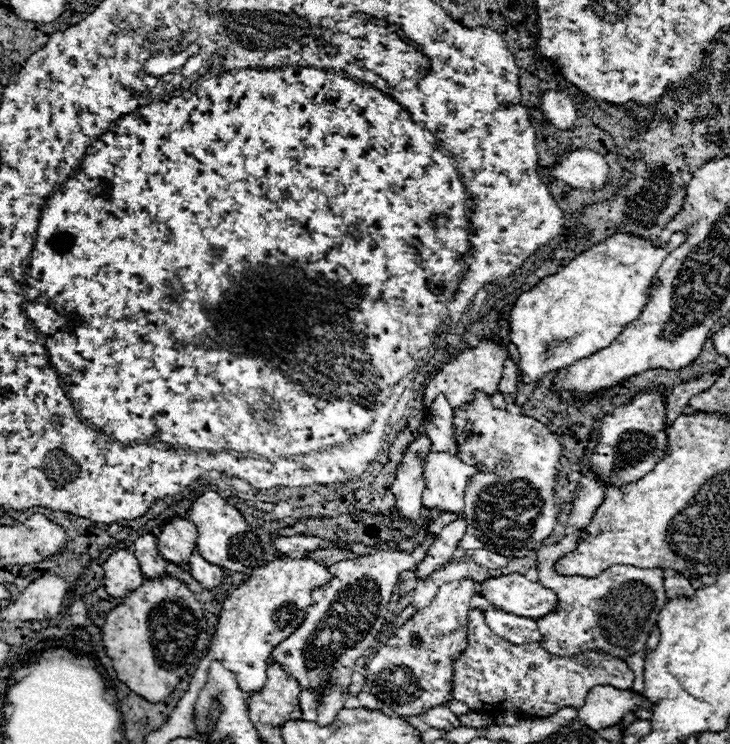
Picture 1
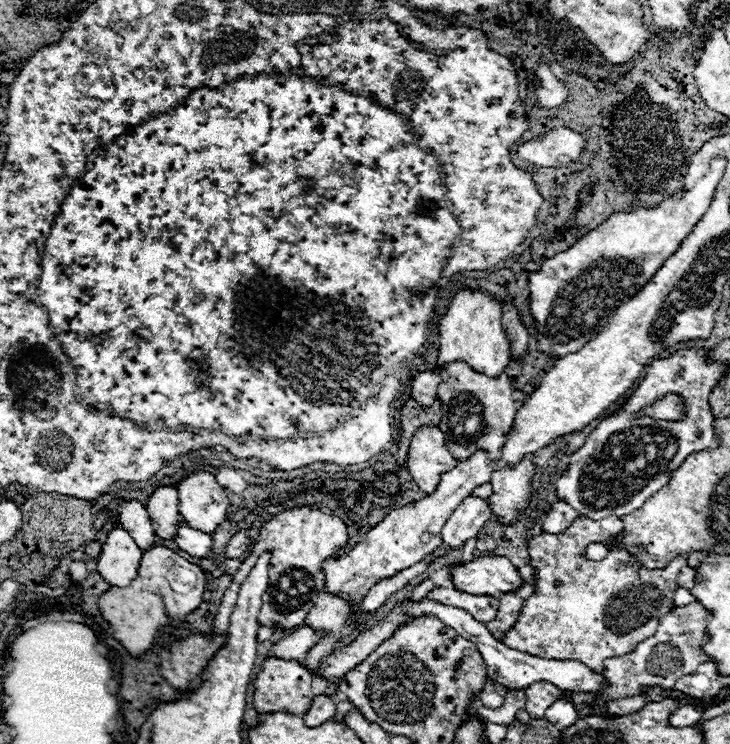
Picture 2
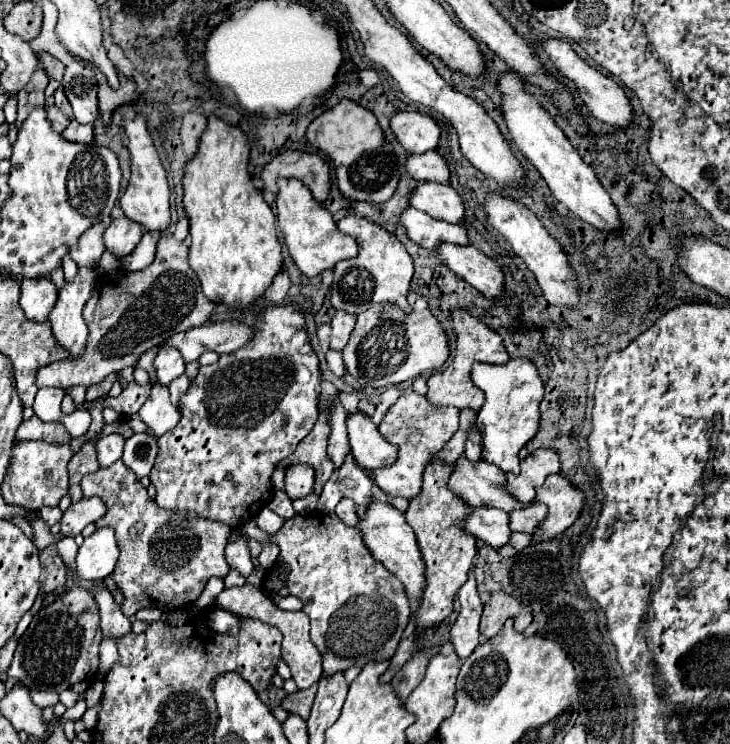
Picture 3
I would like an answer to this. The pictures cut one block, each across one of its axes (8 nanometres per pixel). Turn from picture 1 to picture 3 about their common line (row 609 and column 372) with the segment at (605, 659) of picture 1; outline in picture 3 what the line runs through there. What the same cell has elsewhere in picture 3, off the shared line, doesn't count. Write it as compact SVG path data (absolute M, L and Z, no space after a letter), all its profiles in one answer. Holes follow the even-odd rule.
M404 392L396 404L386 412L384 420L378 426L378 432L396 444L400 448L398 460L392 468L386 470L374 470L378 474L372 474L374 482L390 496L404 496L404 498L414 498L420 492L422 486L422 472L430 458L444 448L444 444L454 436L458 430L458 412L456 408L440 408L432 406L426 396L420 396L416 392Z

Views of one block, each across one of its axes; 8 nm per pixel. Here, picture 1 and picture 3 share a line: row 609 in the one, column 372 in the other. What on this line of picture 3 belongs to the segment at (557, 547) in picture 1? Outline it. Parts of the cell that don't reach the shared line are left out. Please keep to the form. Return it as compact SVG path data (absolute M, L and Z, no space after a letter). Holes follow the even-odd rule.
M314 510L314 512L310 512L310 514L298 514L298 516L294 516L292 520L286 520L284 526L280 528L280 532L276 532L272 538L276 538L276 544L278 544L278 548L280 548L280 560L290 568L286 586L288 586L290 594L298 596L298 598L304 602L302 612L306 612L306 616L310 618L310 624L312 624L310 638L312 638L314 646L318 648L318 652L322 654L324 676L334 676L336 672L344 672L344 670L348 670L350 666L362 668L362 666L366 666L368 662L390 660L390 658L394 656L394 652L396 652L396 646L398 646L398 642L400 642L400 636L402 636L402 632L404 632L408 620L410 620L412 610L410 610L410 602L408 602L408 594L406 594L404 584L402 584L392 572L388 572L380 562L376 562L376 560L372 558L372 554L368 552L368 548L366 548L364 542L362 542L360 530L358 530L358 528L348 528L342 520L338 520L338 516L336 516L334 512L328 512L328 514L326 514L326 512L316 512L316 510Z

